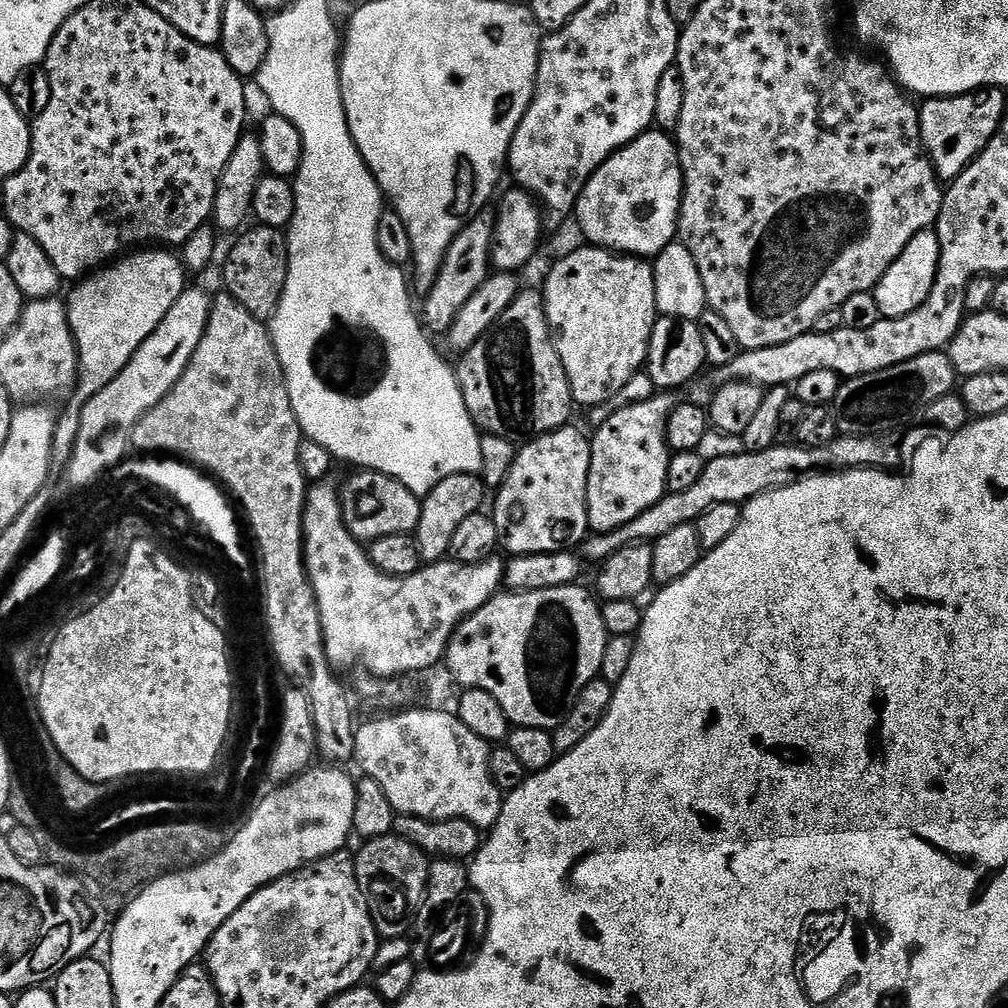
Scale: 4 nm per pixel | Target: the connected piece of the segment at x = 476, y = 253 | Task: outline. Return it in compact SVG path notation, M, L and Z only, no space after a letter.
M495 211L479 212L457 234L454 242L450 242L450 246L446 250L446 258L436 275L436 281L432 283L432 288L423 297L422 323L429 333L447 334L451 330L451 324L458 317L458 312L462 310L462 306L466 305L466 302L473 297L474 292L486 282L492 268L492 243L494 242L495 225Z

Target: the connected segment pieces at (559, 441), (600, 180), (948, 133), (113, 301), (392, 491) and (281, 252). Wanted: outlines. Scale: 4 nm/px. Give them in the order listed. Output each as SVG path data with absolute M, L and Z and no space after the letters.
M565 426L555 432L545 432L542 436L529 439L523 445L525 448L521 447L517 451L514 466L510 466L506 482L502 482L502 486L495 493L496 505L490 508L490 515L498 530L499 547L505 548L512 556L567 552L583 545L589 535L588 479L592 441L572 427Z
M649 130L634 138L589 178L574 209L574 219L585 241L597 248L637 258L654 258L677 239L676 223L680 217L680 199L684 197L684 175L676 150L676 141L667 132Z
M981 88L978 92L967 92L961 96L933 96L919 105L920 143L941 182L958 179L965 168L975 160L976 155L996 137L996 133L1000 131L1000 123L1006 119L1004 96L1006 92L1003 88Z
M160 246L133 251L128 254L133 254L133 256L125 255L83 277L73 287L77 288L66 296L70 330L76 340L78 370L76 371L76 386L66 400L68 405L65 406L64 413L61 411L56 417L56 429L52 443L53 473L63 473L67 469L74 450L74 442L78 438L80 415L86 402L90 402L90 398L94 398L94 394L98 394L98 390L106 390L106 386L110 386L110 382L114 382L114 378L118 378L118 374L122 374L126 362L130 362L130 358L134 358L138 346L142 346L142 342L146 342L146 338L150 338L150 334L154 334L154 330L158 330L158 322L162 322L162 318L166 318L170 306L174 306L174 302L178 302L178 298L184 292L186 287L184 261L177 253L175 256L172 252L175 251L165 250Z
M360 470L339 489L340 505L346 526L355 540L371 542L390 534L415 533L420 517L421 497L415 496L402 482L381 472Z
M252 226L240 238L241 240L229 250L228 261L224 264L227 295L246 306L246 310L250 310L254 318L271 321L276 307L280 304L288 277L288 242L285 233L279 228Z

